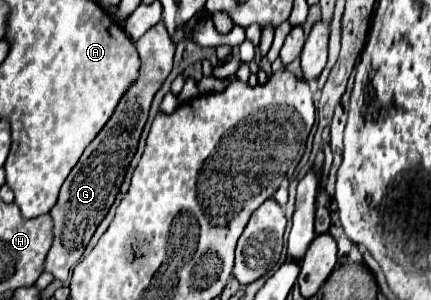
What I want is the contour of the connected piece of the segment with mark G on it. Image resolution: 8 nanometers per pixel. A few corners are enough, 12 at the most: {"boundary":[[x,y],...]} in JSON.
{"boundary":[[175,45],[135,47],[137,81],[61,187],[45,271],[69,277],[109,213]]}

